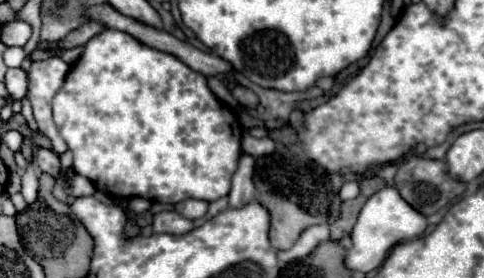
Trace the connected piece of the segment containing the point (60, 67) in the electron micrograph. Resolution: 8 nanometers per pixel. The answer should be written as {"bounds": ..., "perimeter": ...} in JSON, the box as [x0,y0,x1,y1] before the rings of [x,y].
{"bounds":[29,57,69,155],"perimeter":[[[49,57],[45,61],[33,61],[29,71],[29,101],[33,107],[33,117],[41,133],[51,139],[51,147],[57,155],[67,151],[67,143],[61,139],[53,119],[51,119],[51,99],[61,89],[69,65],[59,57]]]}

